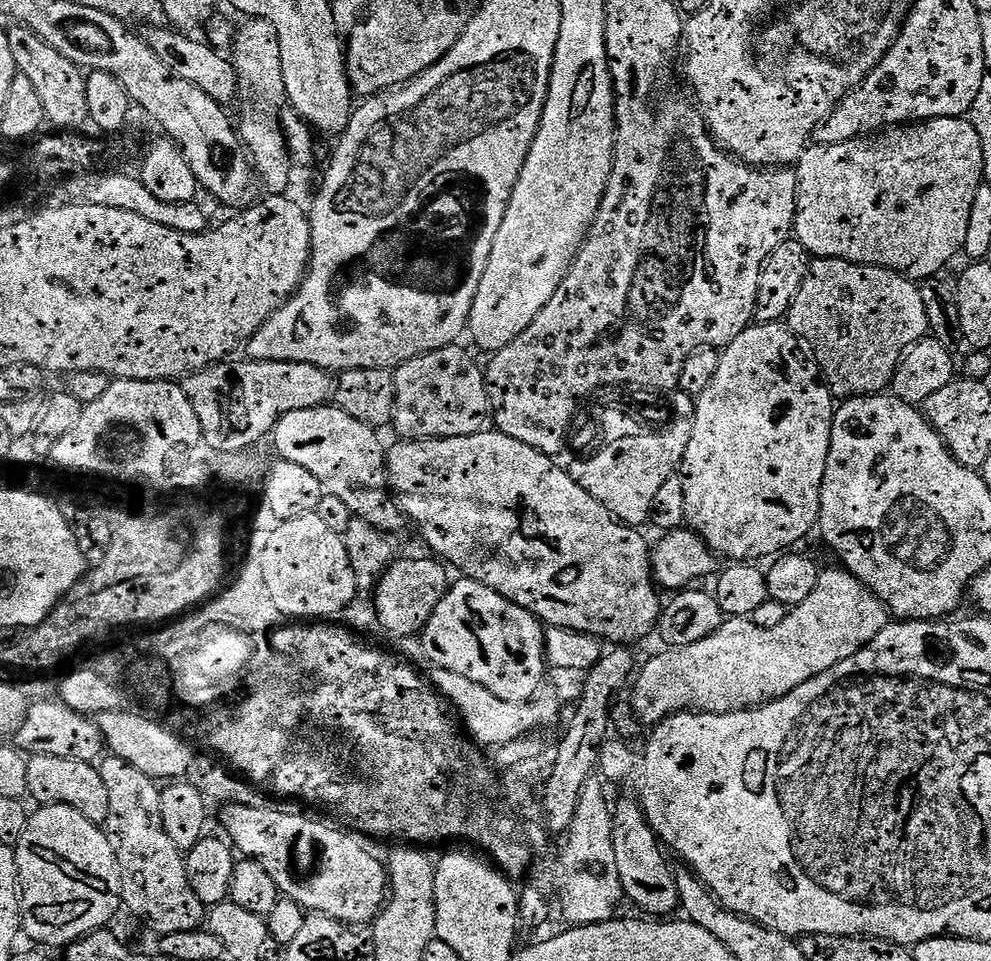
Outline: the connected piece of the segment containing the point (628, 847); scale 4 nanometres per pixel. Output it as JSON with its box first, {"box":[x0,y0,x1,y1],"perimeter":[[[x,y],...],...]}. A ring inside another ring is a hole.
{"box":[612,799,680,917],"perimeter":[[[635,799],[620,800],[617,804],[615,801],[612,812],[612,845],[623,895],[628,900],[632,899],[644,911],[641,913],[649,917],[671,917],[675,913],[672,911],[677,911],[680,903],[676,877],[673,869],[668,869],[668,860],[664,857],[665,849],[661,841],[656,839],[656,833],[648,825],[648,820]]]}

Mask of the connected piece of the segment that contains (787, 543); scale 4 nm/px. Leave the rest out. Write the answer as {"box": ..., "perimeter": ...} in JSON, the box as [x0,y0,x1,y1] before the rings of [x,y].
{"box":[678,323,834,562],"perimeter":[[[753,323],[745,332],[738,334],[734,342],[720,352],[718,371],[710,381],[710,386],[702,390],[702,394],[695,397],[694,415],[691,417],[692,433],[690,446],[686,446],[684,463],[678,472],[684,478],[684,493],[686,494],[686,524],[691,531],[698,533],[707,542],[709,548],[717,557],[728,562],[760,562],[763,556],[775,557],[785,550],[796,546],[799,540],[807,538],[817,527],[820,519],[820,491],[822,478],[826,474],[826,458],[830,454],[830,438],[832,437],[832,418],[834,415],[834,393],[822,379],[820,365],[815,359],[800,353],[802,341],[795,336],[791,328],[783,323],[761,324]]]}

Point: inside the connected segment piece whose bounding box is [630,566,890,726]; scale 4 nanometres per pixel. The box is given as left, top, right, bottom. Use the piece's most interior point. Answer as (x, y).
(740, 666)

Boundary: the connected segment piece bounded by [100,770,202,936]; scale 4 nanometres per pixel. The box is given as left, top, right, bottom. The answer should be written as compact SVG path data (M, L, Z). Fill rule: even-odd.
M142 770L137 772L100 772L110 797L110 814L102 825L116 855L120 870L120 898L140 920L145 920L156 934L189 932L202 924L202 905L188 881L185 857L170 842L162 826L161 789Z

